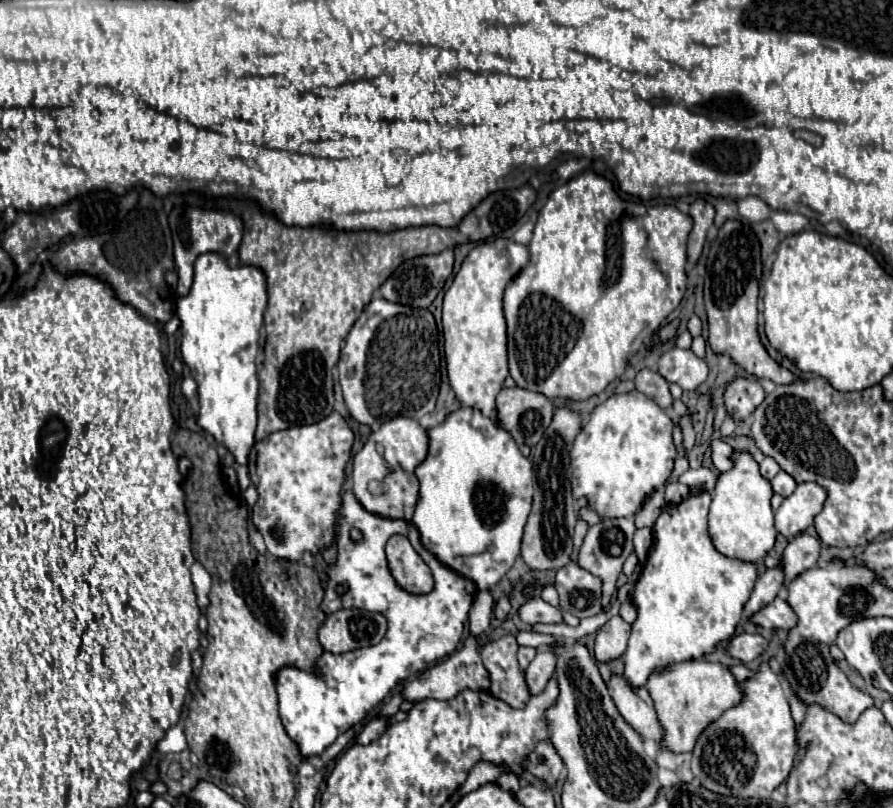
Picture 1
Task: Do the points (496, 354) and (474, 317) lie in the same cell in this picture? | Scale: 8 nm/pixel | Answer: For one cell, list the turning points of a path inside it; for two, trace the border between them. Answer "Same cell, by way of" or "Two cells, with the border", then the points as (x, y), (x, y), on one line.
Same cell, by way of (485, 336)

